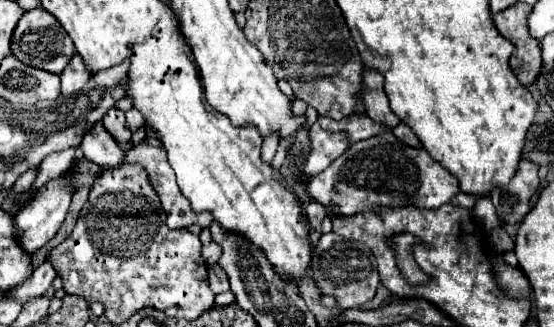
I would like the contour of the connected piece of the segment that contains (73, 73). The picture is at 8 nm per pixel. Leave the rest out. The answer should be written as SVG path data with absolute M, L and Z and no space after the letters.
M76 55L60 77L62 77L62 95L70 97L70 95L76 95L86 85L86 81L90 79L90 71L84 65L82 57Z

